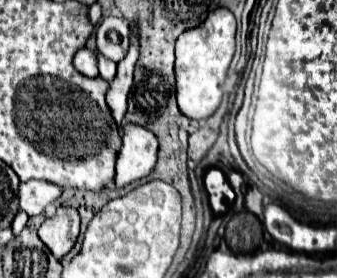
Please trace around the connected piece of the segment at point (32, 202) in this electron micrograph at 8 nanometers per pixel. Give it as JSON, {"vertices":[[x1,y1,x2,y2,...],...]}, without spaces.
{"vertices":[[21,182,19,186,19,200,21,200,21,210,27,212,29,216,41,214,47,204,55,202,61,196,61,188,53,186,51,182]]}

